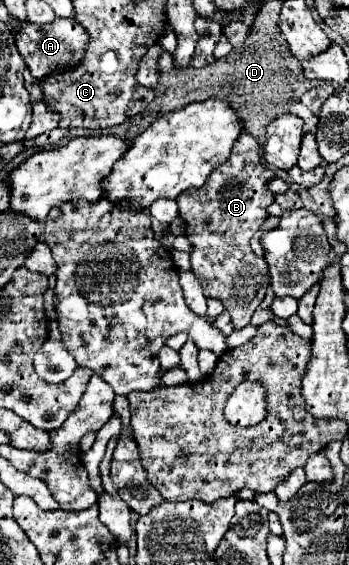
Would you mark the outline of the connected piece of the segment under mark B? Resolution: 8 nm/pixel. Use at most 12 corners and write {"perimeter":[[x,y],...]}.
{"perimeter":[[244,132],[176,198],[192,272],[234,330],[270,284],[250,240],[276,176]]}

